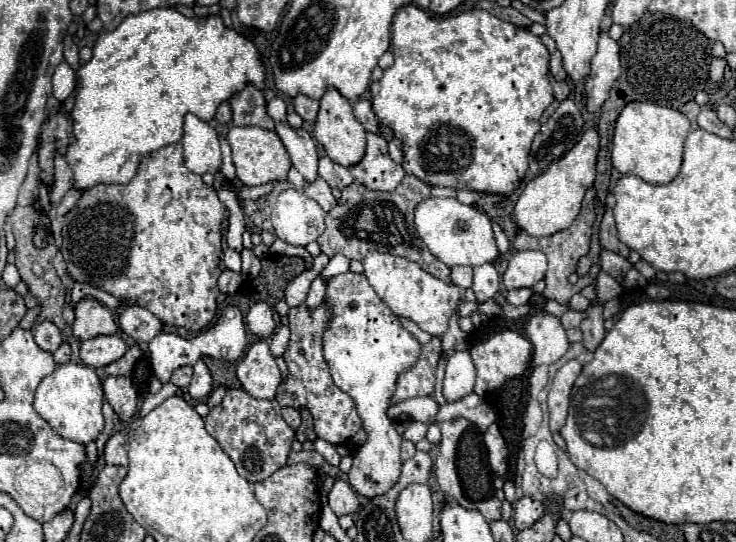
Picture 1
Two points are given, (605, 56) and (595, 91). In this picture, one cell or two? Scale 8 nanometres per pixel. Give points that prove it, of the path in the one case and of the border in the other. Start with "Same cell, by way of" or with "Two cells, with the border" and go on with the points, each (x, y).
Same cell, by way of (603, 73)

